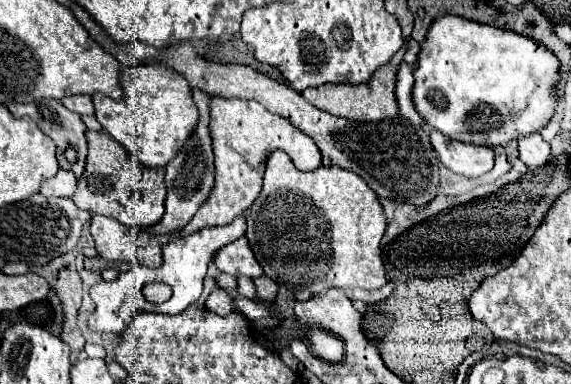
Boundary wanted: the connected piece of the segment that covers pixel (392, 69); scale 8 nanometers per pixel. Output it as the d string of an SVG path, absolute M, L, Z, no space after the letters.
M387 63L373 73L369 83L361 85L323 85L315 89L305 89L303 97L315 105L317 109L329 111L331 115L339 115L351 121L381 121L387 117L395 117L399 113L397 97L395 97L395 81L397 81L399 65Z

